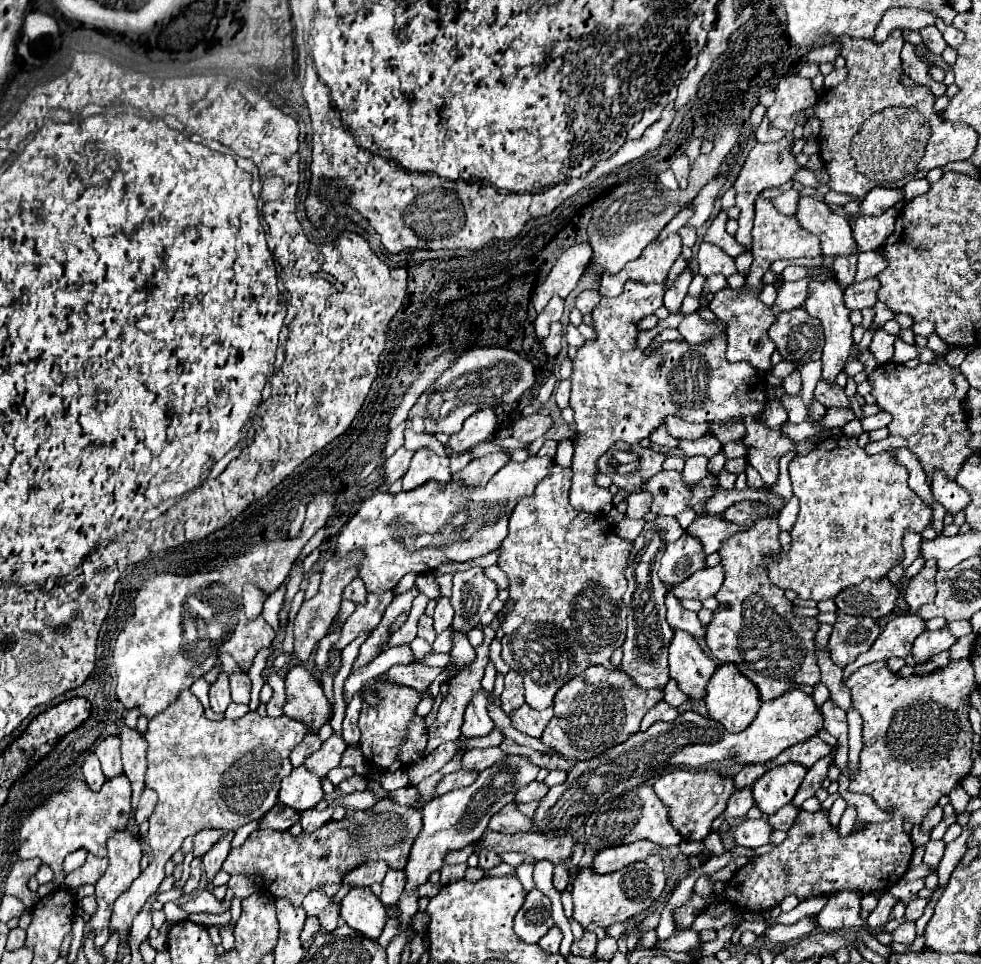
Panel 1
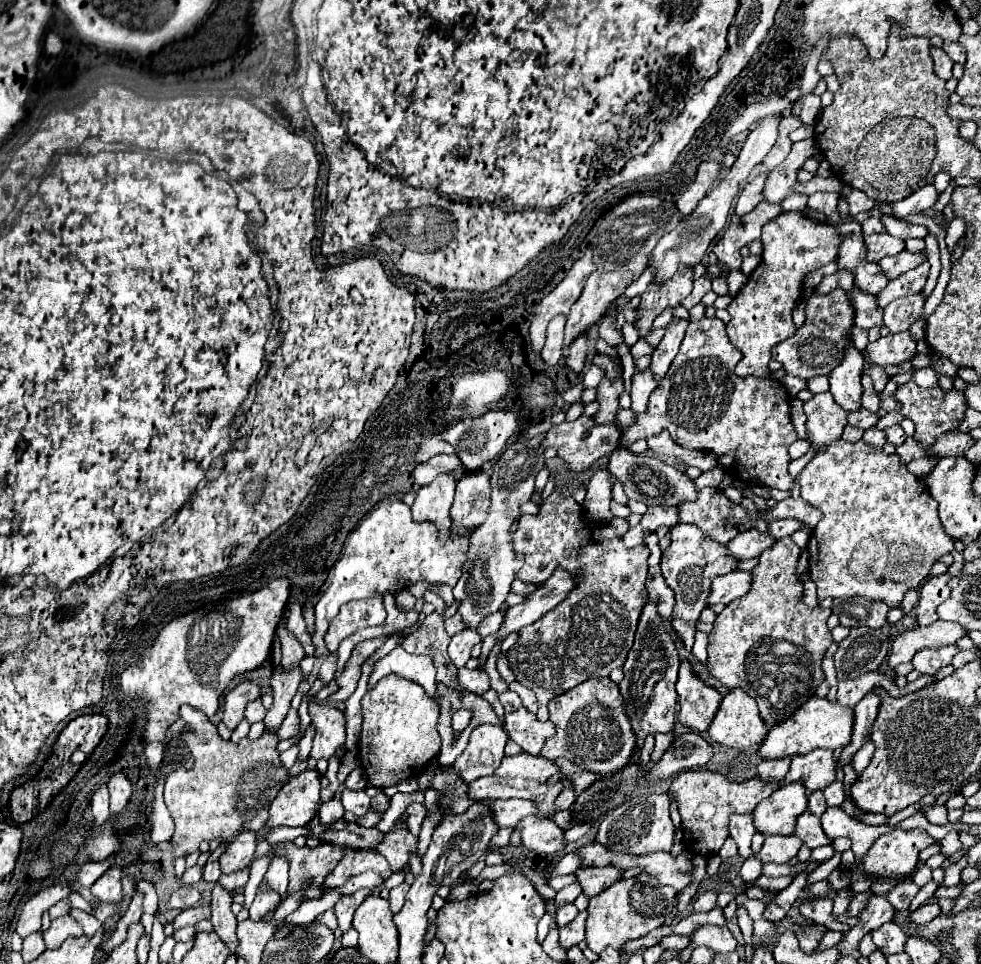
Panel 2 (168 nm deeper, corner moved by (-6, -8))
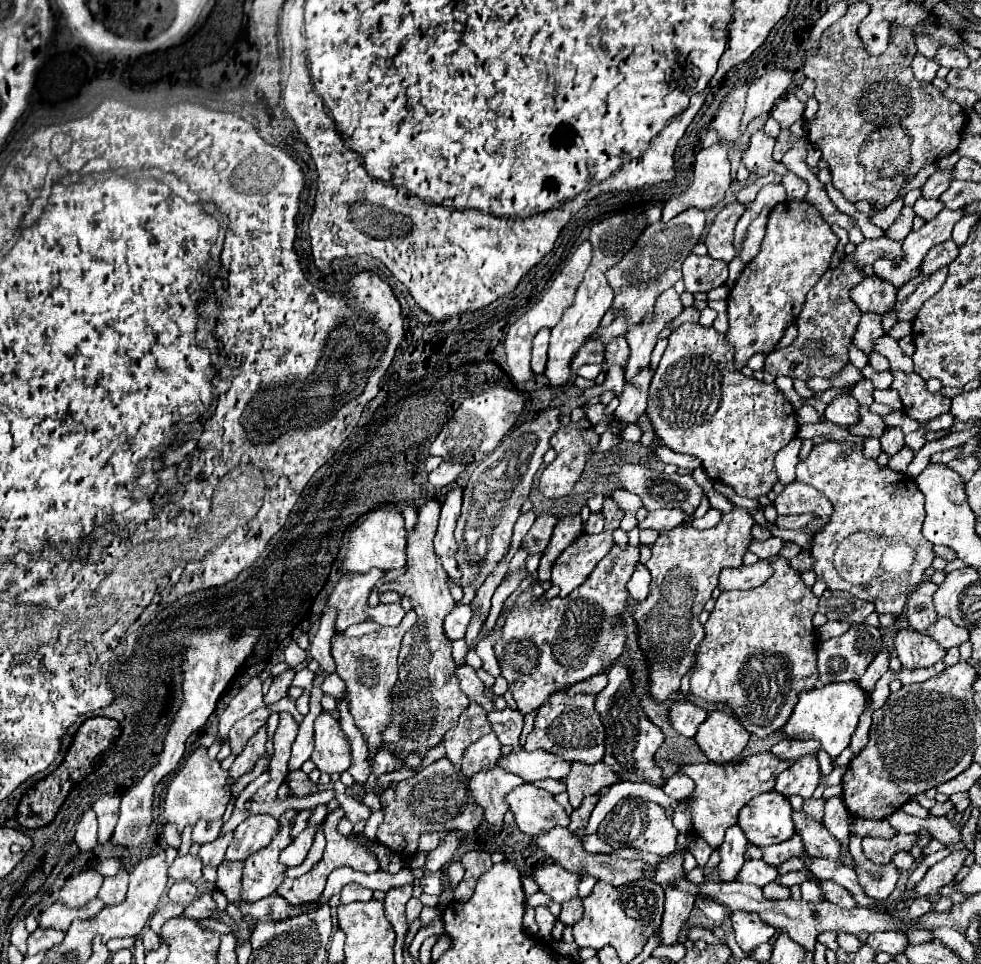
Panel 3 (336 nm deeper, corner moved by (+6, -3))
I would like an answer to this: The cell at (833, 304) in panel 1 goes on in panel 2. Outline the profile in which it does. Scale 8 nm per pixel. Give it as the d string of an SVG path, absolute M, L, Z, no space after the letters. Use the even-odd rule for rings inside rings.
M847 340L843 350L843 360L833 368L829 374L829 390L835 398L835 402L851 412L861 408L861 372L863 372L863 356L855 348L853 340Z

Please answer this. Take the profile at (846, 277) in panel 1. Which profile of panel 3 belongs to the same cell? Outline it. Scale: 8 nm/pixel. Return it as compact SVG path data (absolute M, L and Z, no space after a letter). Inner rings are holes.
M863 315L853 343L857 345L857 349L861 349L869 357L875 349L873 343L883 335L885 335L885 331L881 327L881 319L877 319L877 315Z

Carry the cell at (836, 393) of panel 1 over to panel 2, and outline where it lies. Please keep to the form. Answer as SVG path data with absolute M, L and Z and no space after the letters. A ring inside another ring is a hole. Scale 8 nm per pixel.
M859 408L859 410L855 410L855 412L847 412L847 422L849 422L851 426L863 428L863 430L875 426L877 420L879 420L879 416L873 414L873 412L867 412L865 408Z

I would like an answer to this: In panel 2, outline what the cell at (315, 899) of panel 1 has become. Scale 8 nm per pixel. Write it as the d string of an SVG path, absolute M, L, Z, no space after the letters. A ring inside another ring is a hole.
M357 890L351 896L341 896L337 900L337 904L333 906L333 910L335 910L335 916L337 916L337 922L339 922L339 930L341 932L347 932L349 930L349 924L353 920L353 914L355 914L357 906L365 900L365 896L369 896L369 890Z

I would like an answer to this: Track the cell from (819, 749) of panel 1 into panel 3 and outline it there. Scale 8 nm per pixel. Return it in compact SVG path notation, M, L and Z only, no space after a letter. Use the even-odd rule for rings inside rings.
M805 755L797 759L789 769L785 769L781 775L777 775L777 785L775 791L791 797L799 795L803 799L813 797L817 785L819 785L819 763L815 755Z

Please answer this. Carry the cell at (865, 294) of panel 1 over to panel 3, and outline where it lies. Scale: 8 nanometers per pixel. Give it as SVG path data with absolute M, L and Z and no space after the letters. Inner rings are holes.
M947 239L945 243L939 243L927 253L925 263L921 265L921 273L935 273L937 269L947 267L957 255L959 255L957 243L953 243L953 239Z

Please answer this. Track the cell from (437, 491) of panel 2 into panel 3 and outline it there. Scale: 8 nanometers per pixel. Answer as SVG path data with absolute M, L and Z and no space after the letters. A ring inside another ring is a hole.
M429 499L419 509L419 525L407 535L407 573L395 579L395 583L379 585L379 593L397 591L399 595L407 595L415 613L419 615L417 623L403 637L399 651L399 675L391 689L393 715L389 727L385 727L381 733L383 741L389 745L387 751L401 761L405 761L411 753L425 757L427 749L433 749L445 737L445 733L457 725L461 711L469 707L469 699L459 689L459 679L455 675L457 665L451 657L451 641L443 631L443 619L453 611L455 601L447 585L445 569L433 551L439 511L441 503L435 499Z

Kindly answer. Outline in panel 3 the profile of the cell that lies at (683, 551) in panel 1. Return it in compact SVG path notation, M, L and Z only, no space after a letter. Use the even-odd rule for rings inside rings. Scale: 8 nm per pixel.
M733 509L721 517L721 521L705 531L699 531L691 525L675 527L673 531L661 531L655 547L651 549L653 555L647 561L647 569L651 573L651 591L645 601L635 605L633 619L637 623L637 635L639 635L639 649L645 655L645 661L649 663L649 695L655 699L655 703L665 703L673 699L679 693L679 685L683 675L695 665L695 651L699 643L705 637L705 629L699 623L699 615L711 599L713 589L719 585L719 573L725 567L739 567L743 563L743 555L747 553L753 537L751 527L755 525L751 513L747 509Z

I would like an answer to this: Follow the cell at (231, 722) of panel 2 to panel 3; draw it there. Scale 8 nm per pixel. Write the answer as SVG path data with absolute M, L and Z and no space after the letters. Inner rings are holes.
M259 677L251 679L247 683L247 687L243 687L227 705L227 709L219 715L219 735L227 737L229 729L233 727L233 723L237 723L239 719L243 719L245 715L253 713L255 709L259 709L263 705L263 693L261 693L261 685L263 681Z

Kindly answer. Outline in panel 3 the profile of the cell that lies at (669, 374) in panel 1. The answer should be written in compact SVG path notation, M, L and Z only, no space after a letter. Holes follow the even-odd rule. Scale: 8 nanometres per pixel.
M709 327L707 341L701 343L699 335L693 339L697 339L697 343L691 347L667 347L657 373L651 379L647 417L657 429L661 445L675 453L697 457L713 481L723 481L741 497L763 497L777 483L777 471L773 465L777 451L797 437L797 413L773 383L755 381L735 369L735 349L713 327Z

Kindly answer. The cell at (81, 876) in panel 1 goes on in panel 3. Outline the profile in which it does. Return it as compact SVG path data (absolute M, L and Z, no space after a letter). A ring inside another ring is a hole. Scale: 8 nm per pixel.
M127 871L117 873L115 877L105 877L105 883L99 891L99 899L105 901L105 905L121 903L127 893Z

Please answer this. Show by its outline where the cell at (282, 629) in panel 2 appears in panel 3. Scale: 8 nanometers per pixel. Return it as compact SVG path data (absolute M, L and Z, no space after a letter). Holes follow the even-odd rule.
M285 671L283 675L273 677L273 685L271 685L269 693L263 697L263 701L265 701L265 705L267 705L267 707L271 707L273 703L277 703L279 699L283 699L283 697L287 695L287 689L289 689L289 685L291 685L293 675L295 675L293 671Z

